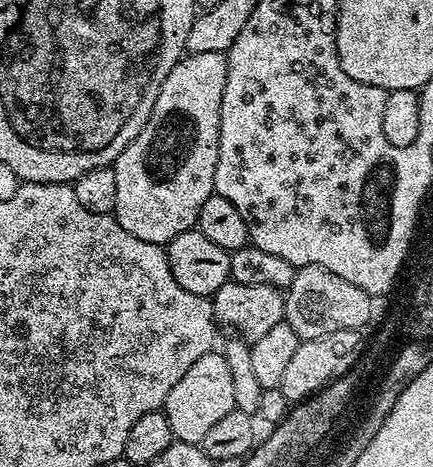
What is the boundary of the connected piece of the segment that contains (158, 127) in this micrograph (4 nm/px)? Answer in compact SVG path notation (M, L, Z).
M201 51L180 57L173 71L169 71L165 83L161 83L157 103L153 103L153 111L145 127L141 127L129 147L125 147L125 151L121 151L119 158L113 162L117 175L117 203L113 215L117 223L129 231L129 235L137 235L137 239L145 239L145 243L166 247L177 235L196 228L205 199L209 199L215 192L221 95L225 95L226 78L226 56L213 51Z

